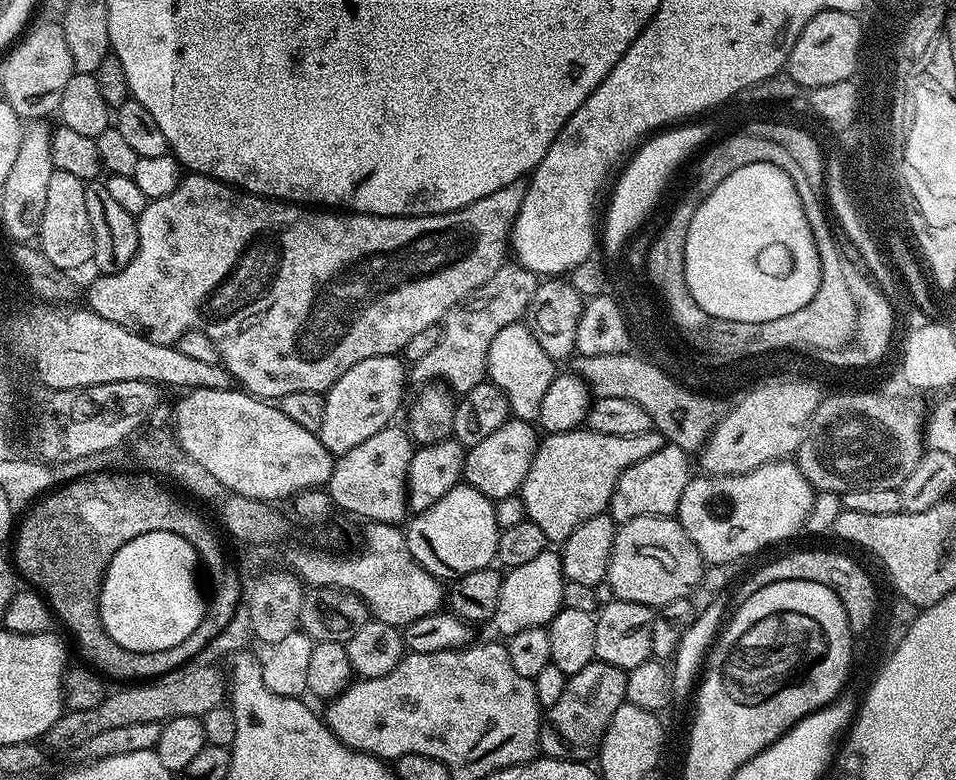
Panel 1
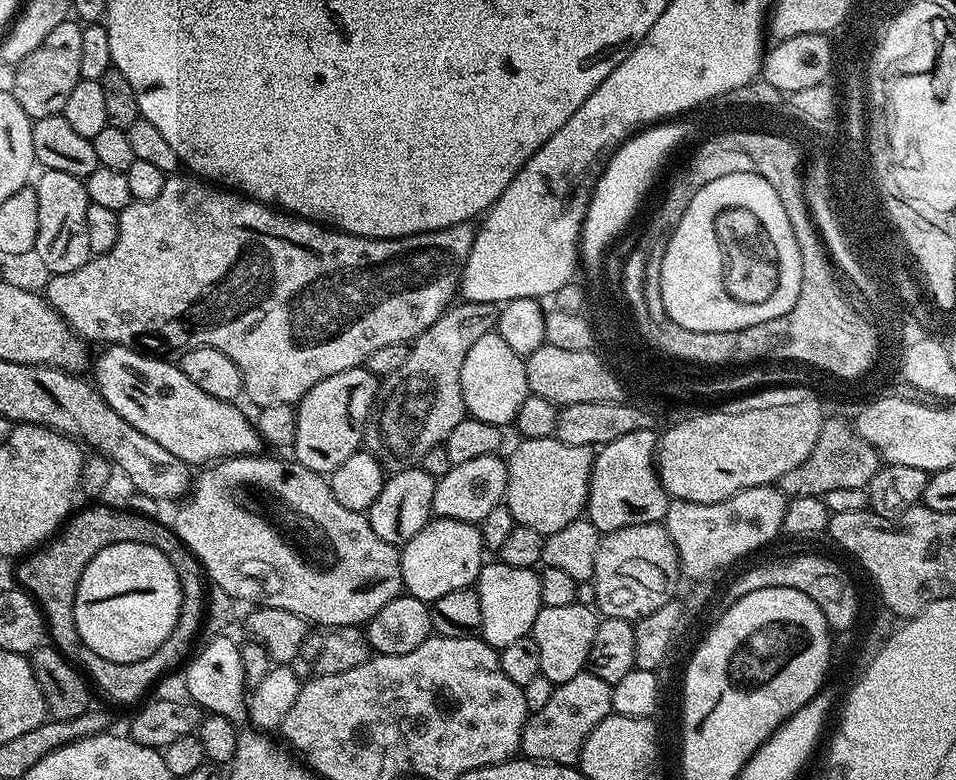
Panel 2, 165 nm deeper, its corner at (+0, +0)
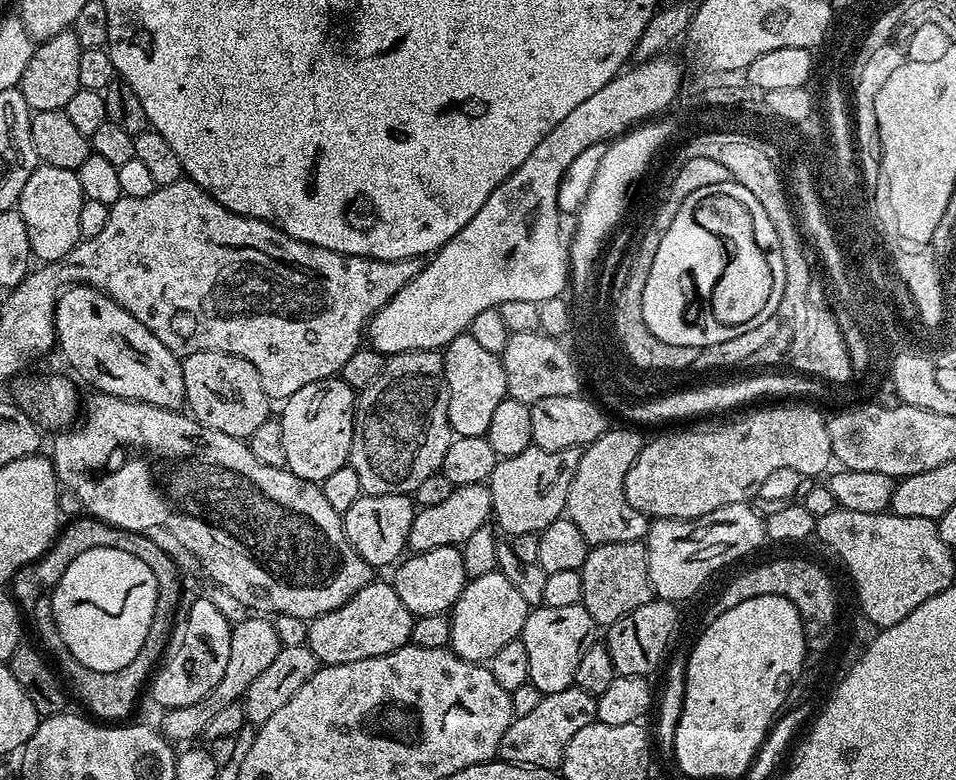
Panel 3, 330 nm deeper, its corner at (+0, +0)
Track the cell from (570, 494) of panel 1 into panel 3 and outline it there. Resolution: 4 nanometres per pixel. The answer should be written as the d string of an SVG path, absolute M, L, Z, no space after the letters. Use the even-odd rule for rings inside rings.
M535 446L522 450L522 454L514 454L497 459L492 477L487 480L490 498L492 499L492 516L494 524L505 537L511 538L518 534L539 534L550 522L561 519L568 507L570 482L574 482L574 474L578 470L580 461L580 448L567 448L566 450L542 450Z

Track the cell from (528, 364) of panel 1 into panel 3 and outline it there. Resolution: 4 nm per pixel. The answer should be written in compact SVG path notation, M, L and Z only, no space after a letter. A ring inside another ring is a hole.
M470 334L454 338L442 352L448 387L448 417L456 436L483 436L498 402L508 396L506 370L497 353L486 350Z

